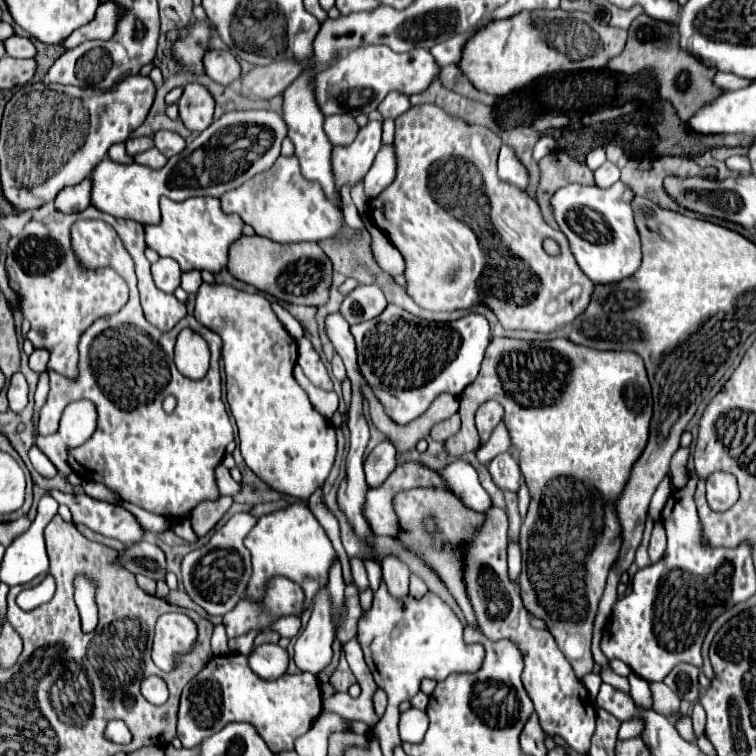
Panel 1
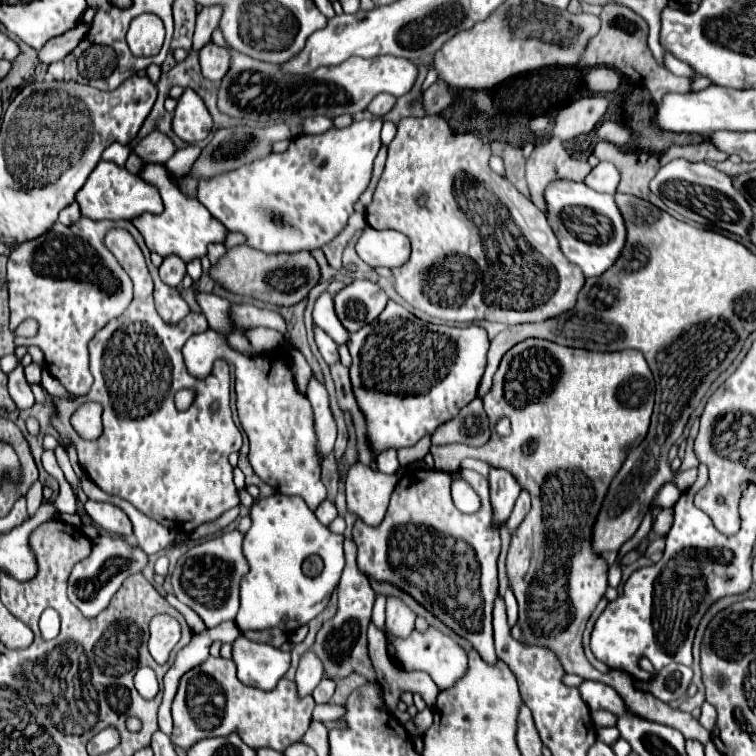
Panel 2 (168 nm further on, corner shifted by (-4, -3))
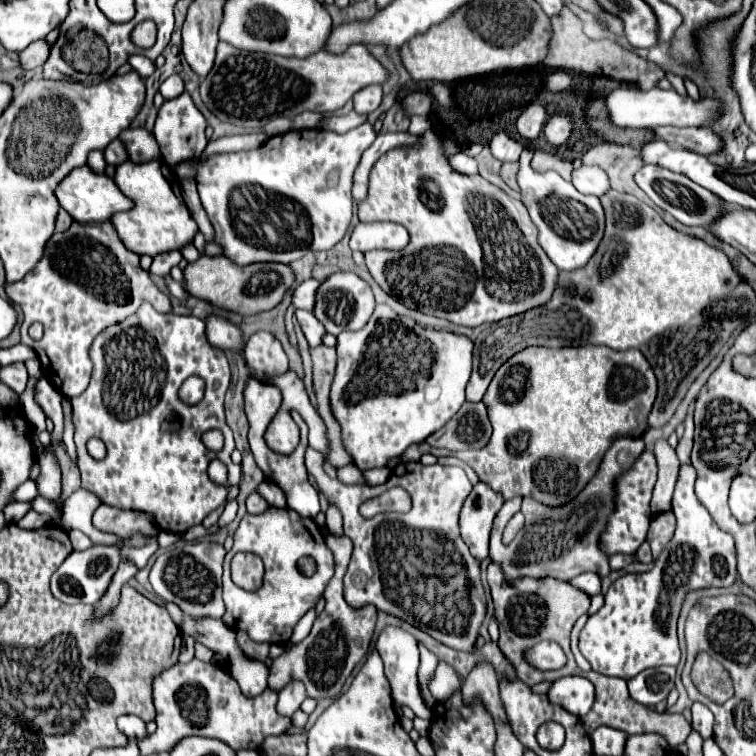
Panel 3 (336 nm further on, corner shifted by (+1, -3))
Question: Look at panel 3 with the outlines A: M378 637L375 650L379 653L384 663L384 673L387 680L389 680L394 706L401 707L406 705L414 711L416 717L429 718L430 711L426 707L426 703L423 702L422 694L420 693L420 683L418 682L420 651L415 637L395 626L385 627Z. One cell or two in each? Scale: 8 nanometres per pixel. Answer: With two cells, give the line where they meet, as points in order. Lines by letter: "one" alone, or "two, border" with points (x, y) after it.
A: one

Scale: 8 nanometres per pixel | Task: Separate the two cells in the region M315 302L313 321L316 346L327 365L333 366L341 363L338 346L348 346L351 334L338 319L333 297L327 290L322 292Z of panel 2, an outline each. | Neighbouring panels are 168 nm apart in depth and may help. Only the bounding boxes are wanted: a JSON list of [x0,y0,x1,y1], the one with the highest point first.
[[313,290,351,346],[314,326,340,366]]

